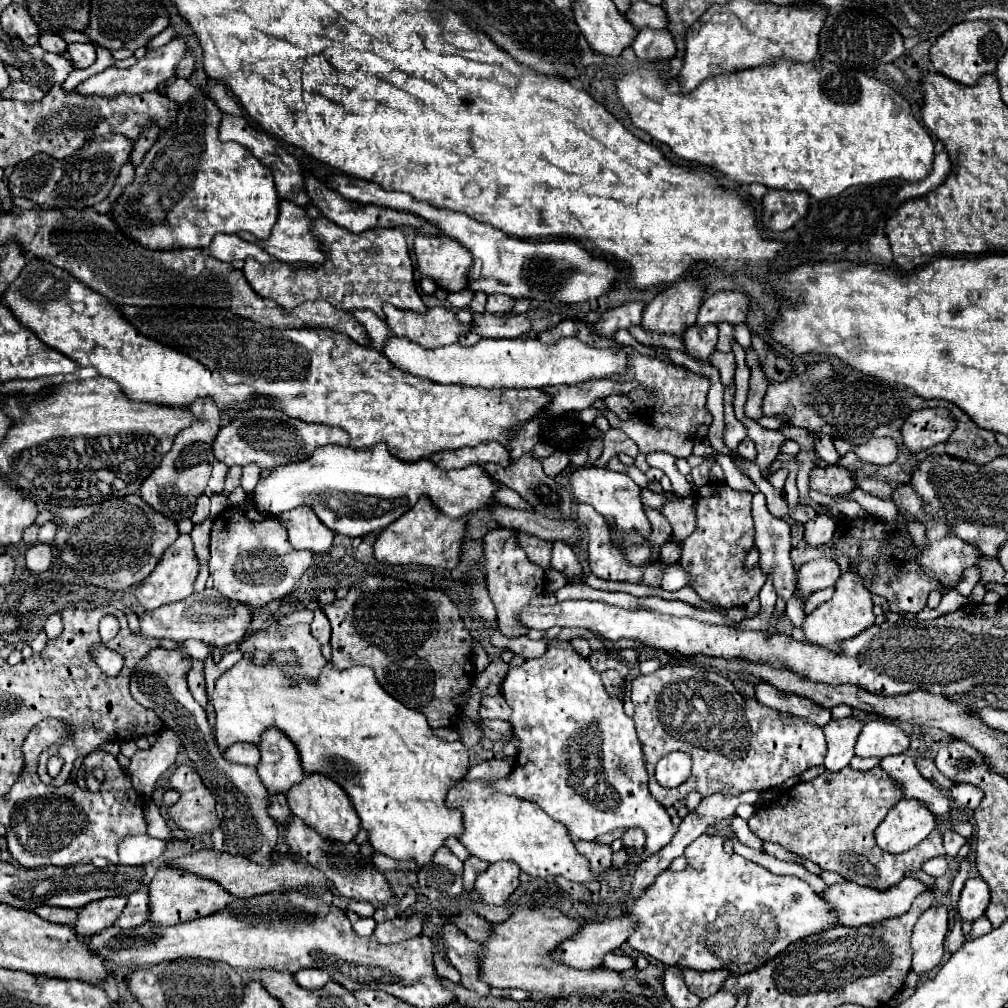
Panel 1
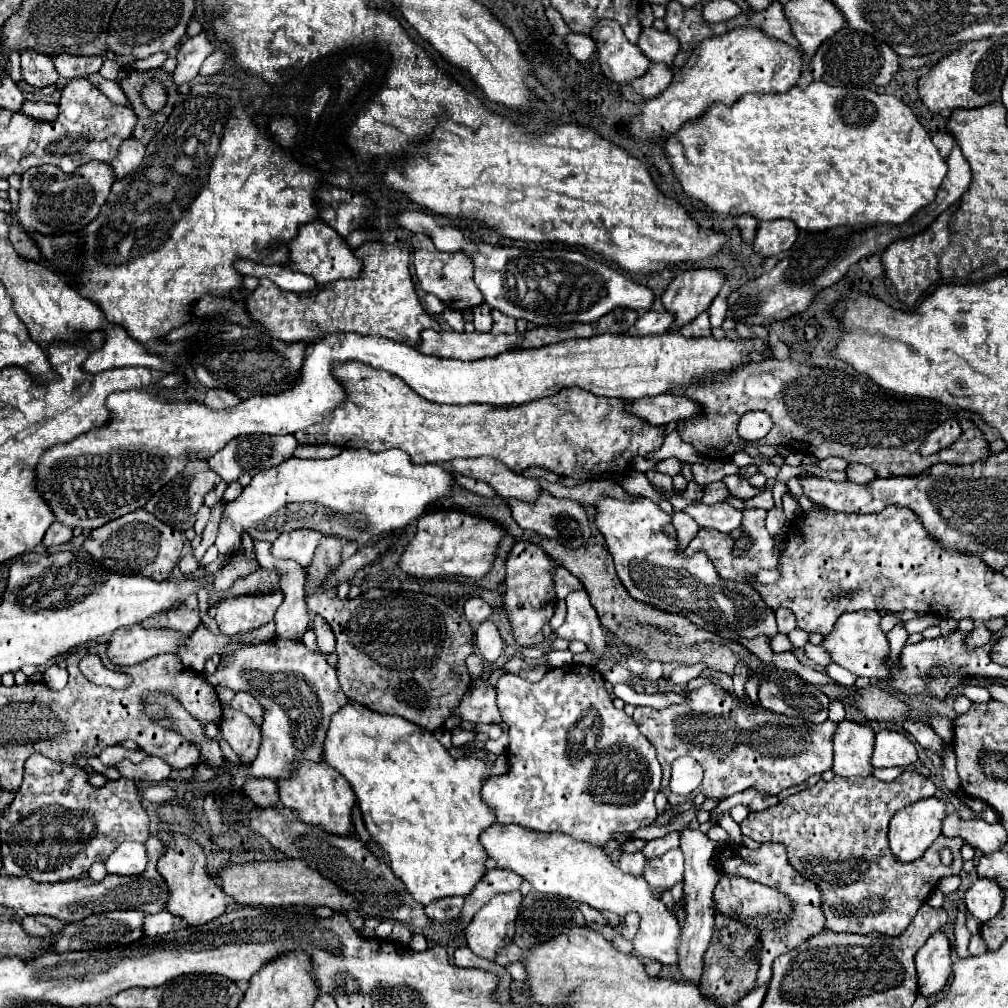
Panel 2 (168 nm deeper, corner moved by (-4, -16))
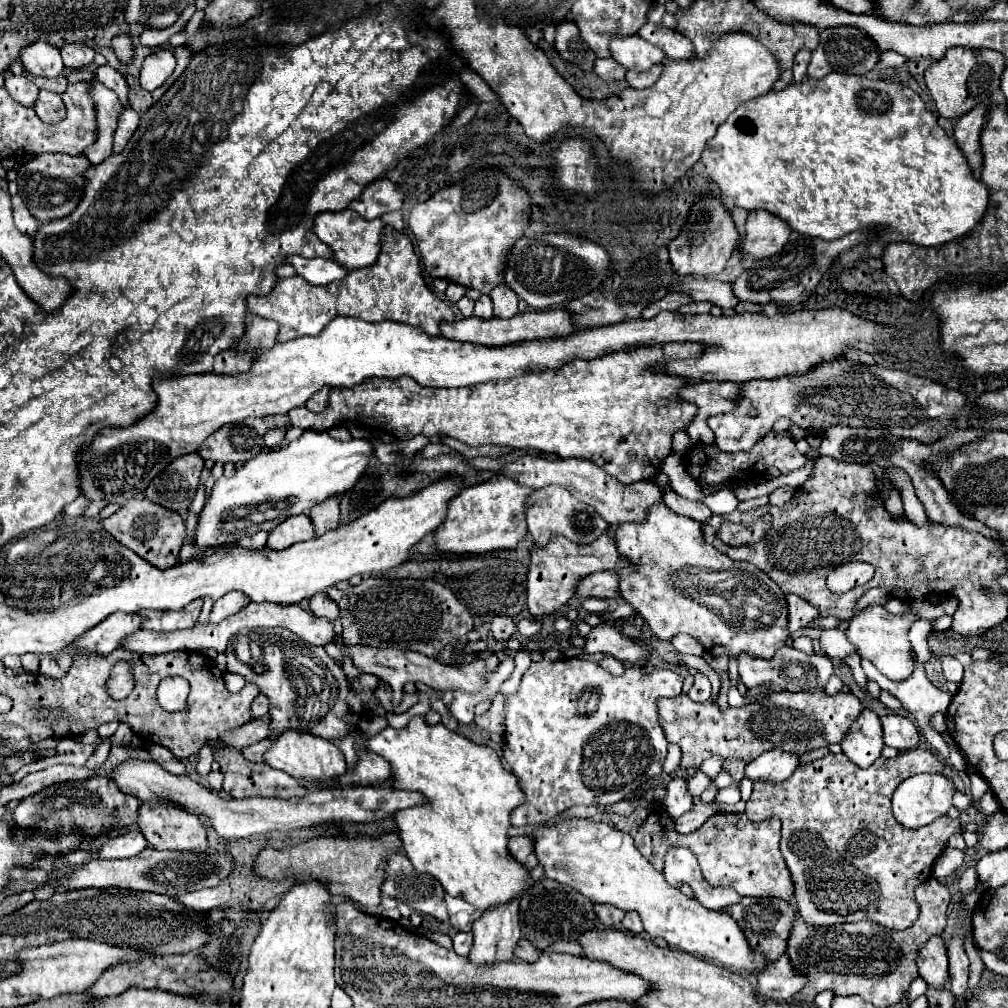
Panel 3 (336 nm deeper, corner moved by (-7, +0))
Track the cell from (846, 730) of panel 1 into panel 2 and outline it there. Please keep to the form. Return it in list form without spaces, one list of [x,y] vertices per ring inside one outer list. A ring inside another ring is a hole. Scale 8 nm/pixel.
[[[844,720],[838,724],[838,730],[834,734],[834,774],[838,776],[858,776],[866,778],[872,774],[872,748],[874,748],[874,730],[864,724],[856,724],[850,720]]]

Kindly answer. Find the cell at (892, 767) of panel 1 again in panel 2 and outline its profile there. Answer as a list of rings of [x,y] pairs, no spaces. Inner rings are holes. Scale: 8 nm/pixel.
[[[948,814],[944,818],[942,834],[964,838],[972,848],[980,850],[984,856],[1004,848],[1004,844],[1006,844],[1006,830],[1000,822],[988,824],[988,822],[978,820],[978,818],[966,822],[956,814]]]

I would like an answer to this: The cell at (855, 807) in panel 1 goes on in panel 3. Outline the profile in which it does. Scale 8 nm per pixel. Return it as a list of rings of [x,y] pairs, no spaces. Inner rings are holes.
[[[913,748],[913,750],[907,750],[907,752],[901,752],[897,758],[879,758],[873,766],[869,768],[857,768],[855,764],[851,764],[847,760],[847,756],[843,754],[829,754],[821,760],[815,760],[815,762],[809,762],[805,766],[797,766],[795,772],[783,782],[783,784],[753,784],[753,794],[751,798],[747,800],[747,806],[745,806],[745,814],[751,822],[761,822],[761,820],[767,820],[767,818],[773,818],[777,816],[781,822],[783,822],[783,838],[781,838],[781,854],[787,862],[787,868],[791,870],[791,878],[795,880],[795,904],[799,908],[799,914],[801,918],[807,922],[807,924],[815,924],[815,926],[831,926],[831,924],[843,924],[843,922],[859,922],[859,920],[873,920],[889,930],[905,930],[909,928],[917,916],[919,916],[919,908],[917,908],[917,902],[915,902],[915,888],[923,882],[927,882],[931,876],[933,876],[933,864],[935,860],[939,858],[939,854],[947,848],[949,844],[949,838],[953,834],[959,834],[963,832],[961,828],[961,820],[951,820],[949,816],[943,816],[943,820],[935,820],[935,824],[927,824],[927,828],[917,828],[915,832],[903,828],[897,824],[897,820],[893,818],[893,812],[891,812],[891,796],[895,792],[895,788],[909,776],[913,774],[921,774],[921,772],[943,772],[945,766],[937,760],[935,754],[931,754],[929,750],[923,750],[923,748]]]

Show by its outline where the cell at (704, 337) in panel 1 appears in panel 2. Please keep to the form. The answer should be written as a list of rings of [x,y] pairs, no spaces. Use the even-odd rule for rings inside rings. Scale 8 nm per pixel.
[[[702,312],[700,316],[696,316],[696,320],[688,322],[684,328],[680,328],[680,332],[686,338],[700,338],[700,336],[710,336],[710,320],[708,320],[708,312]]]

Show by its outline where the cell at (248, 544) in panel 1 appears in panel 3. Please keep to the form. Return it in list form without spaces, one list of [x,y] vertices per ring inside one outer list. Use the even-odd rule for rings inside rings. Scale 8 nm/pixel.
[[[227,592],[227,596],[219,598],[211,610],[211,618],[209,622],[217,624],[221,622],[223,618],[231,616],[231,614],[237,614],[239,610],[243,610],[251,600],[247,600],[247,596],[243,596],[243,592]]]

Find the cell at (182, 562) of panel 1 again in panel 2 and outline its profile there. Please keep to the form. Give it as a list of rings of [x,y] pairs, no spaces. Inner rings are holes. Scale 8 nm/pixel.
[[[190,596],[182,606],[168,610],[168,612],[160,612],[160,614],[144,620],[142,626],[144,628],[172,628],[182,634],[192,634],[200,622],[202,620],[200,620],[198,598]]]

